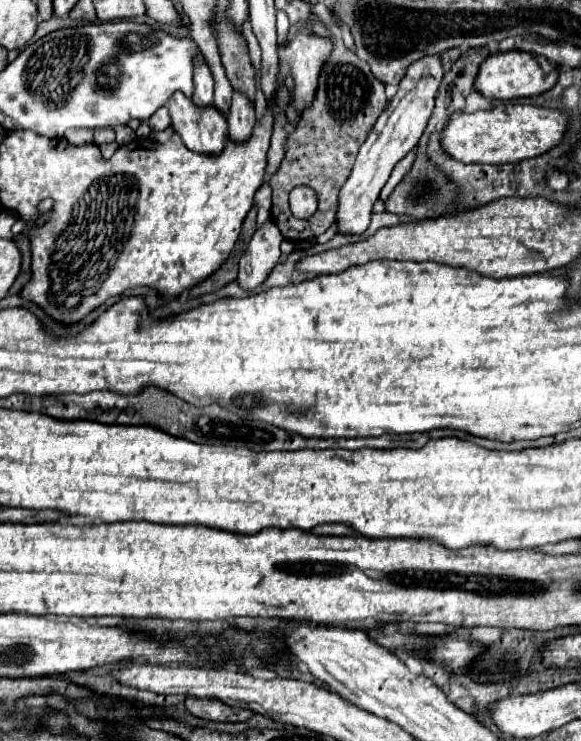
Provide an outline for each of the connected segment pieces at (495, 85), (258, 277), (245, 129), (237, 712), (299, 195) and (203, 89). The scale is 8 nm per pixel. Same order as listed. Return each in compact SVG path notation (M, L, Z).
M503 51L503 53L493 53L483 61L475 77L475 89L487 99L509 101L517 97L533 97L545 93L555 85L555 81L557 81L557 69L545 57L527 51Z
M273 221L263 223L253 233L239 259L239 283L243 289L251 291L267 279L267 275L281 257L281 241L283 235Z
M235 91L231 107L227 111L227 123L229 123L229 135L233 141L243 141L251 135L255 125L255 105L247 97L247 93Z
M187 697L187 699L185 699L185 707L187 707L189 713L193 713L195 717L209 719L209 721L229 721L229 723L237 723L237 721L247 721L249 717L253 717L253 713L251 713L249 709L235 709L235 707L223 705L221 701L215 701L215 699Z
M299 185L289 193L289 205L291 205L291 213L297 219L309 219L315 215L317 211L317 193L311 187Z
M197 53L193 63L195 63L193 101L197 105L209 105L209 103L213 103L213 75L211 75L211 69L209 69L203 53Z

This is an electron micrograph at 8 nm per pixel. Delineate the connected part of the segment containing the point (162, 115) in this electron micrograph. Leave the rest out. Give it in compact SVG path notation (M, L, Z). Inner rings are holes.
M161 107L157 109L151 117L149 117L149 127L155 129L155 131L163 131L171 125L171 119L169 119L169 113L167 113L167 107Z

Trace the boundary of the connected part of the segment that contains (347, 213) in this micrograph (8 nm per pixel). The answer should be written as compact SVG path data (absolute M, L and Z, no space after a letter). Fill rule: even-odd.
M437 55L423 57L423 61L415 61L415 65L407 69L407 75L399 83L399 91L393 95L387 109L381 113L375 127L371 129L367 141L361 145L355 167L345 185L341 187L339 209L337 209L339 233L363 233L369 227L373 203L377 201L393 167L417 145L419 137L423 135L423 129L433 111L433 101L441 77L443 77L443 67Z

